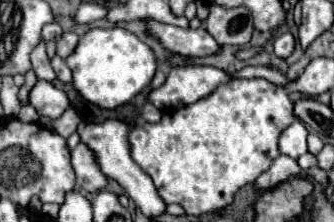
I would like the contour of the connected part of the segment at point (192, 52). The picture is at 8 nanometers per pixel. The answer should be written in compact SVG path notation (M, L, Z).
M145 19L147 29L153 37L157 37L163 47L177 55L185 57L205 57L221 51L221 45L207 33L205 27L199 29L181 29L175 25L165 25L153 19Z

